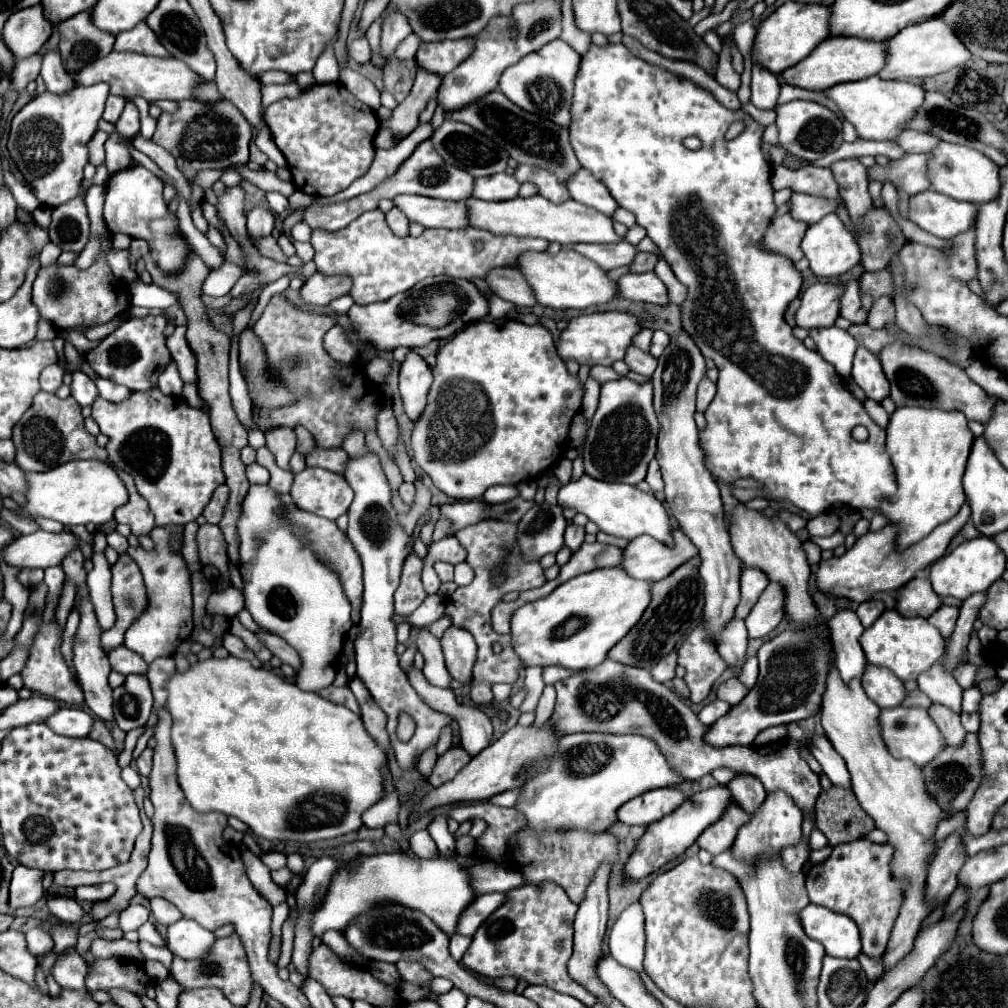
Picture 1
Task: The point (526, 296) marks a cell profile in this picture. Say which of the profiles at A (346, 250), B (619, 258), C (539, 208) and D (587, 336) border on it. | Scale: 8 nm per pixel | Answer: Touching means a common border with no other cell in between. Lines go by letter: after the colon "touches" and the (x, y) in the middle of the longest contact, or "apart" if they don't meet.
A: touches (500, 267)
B: apart
C: apart
D: apart

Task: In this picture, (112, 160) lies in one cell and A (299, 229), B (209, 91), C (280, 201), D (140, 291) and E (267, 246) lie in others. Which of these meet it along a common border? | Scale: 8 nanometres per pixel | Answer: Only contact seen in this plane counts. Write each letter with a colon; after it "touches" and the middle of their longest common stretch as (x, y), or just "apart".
A: apart
B: apart
C: apart
D: apart
E: apart

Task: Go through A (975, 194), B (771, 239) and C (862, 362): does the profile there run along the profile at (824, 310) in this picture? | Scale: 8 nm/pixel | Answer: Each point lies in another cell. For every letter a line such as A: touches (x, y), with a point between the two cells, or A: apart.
A: apart
B: apart
C: apart

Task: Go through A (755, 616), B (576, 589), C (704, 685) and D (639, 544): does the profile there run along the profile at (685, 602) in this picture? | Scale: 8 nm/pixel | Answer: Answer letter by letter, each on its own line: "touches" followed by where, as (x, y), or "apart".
A: apart
B: touches (634, 624)
C: touches (688, 634)
D: touches (675, 569)

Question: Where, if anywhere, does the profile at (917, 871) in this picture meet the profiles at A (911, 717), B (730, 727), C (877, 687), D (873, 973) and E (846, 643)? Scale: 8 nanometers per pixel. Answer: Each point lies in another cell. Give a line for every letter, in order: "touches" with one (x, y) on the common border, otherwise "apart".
A: touches (887, 747)
B: touches (825, 679)
C: touches (868, 696)
D: touches (882, 966)
E: touches (838, 670)

